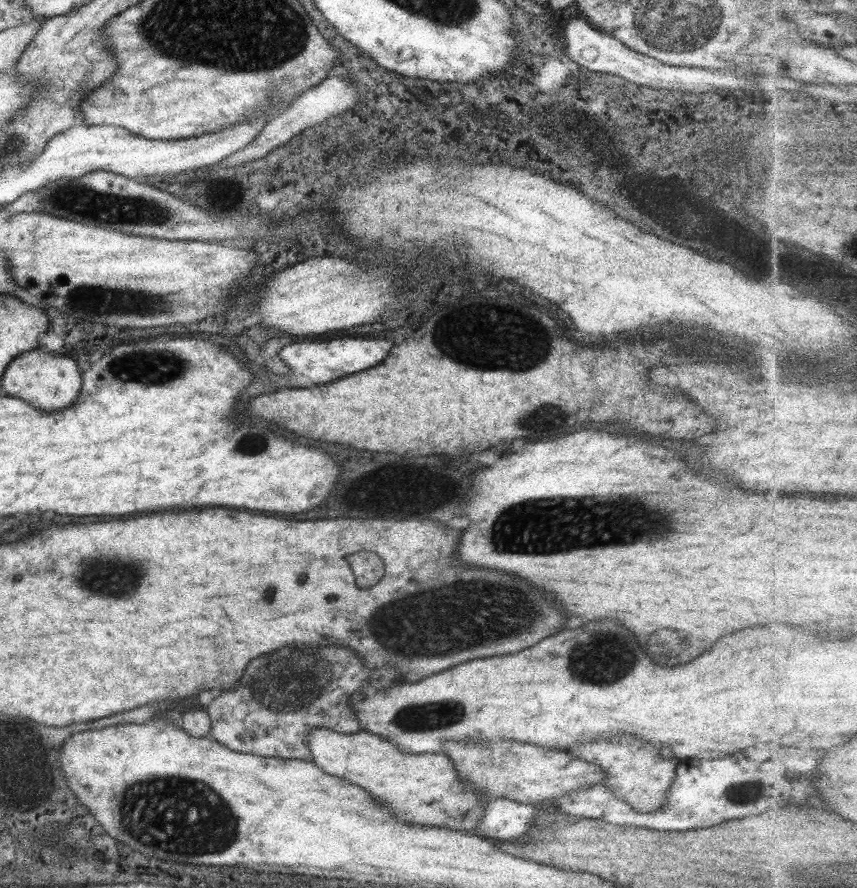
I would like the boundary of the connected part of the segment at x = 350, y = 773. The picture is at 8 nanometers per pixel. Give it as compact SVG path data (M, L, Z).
M321 727L306 732L304 745L312 762L325 774L359 786L401 822L474 830L482 817L484 798L477 789L469 789L458 780L453 765L443 752L403 752L396 744L370 732L360 730L346 735Z

